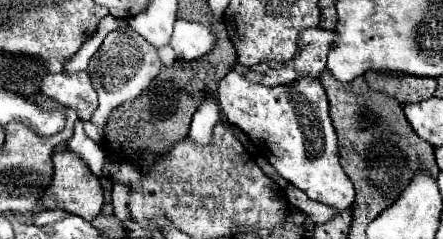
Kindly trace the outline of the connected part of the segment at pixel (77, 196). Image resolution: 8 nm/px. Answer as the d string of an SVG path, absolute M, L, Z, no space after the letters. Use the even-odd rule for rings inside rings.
M56 150L54 152L54 180L50 188L46 190L46 194L42 196L42 206L48 210L62 208L70 214L82 216L88 222L92 222L94 216L98 216L98 212L102 210L102 204L104 204L104 192L102 192L102 184L98 176L84 164L84 160L78 154L70 150Z

